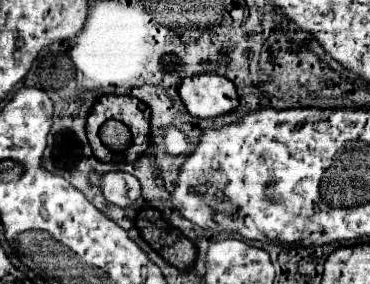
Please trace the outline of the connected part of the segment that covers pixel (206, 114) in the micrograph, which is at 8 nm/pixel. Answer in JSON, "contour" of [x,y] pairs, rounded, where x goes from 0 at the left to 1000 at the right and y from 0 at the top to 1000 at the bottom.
{"contour":[[[592,264],[511,271],[484,292],[484,335],[527,419],[581,419],[646,377],[635,299]]]}

